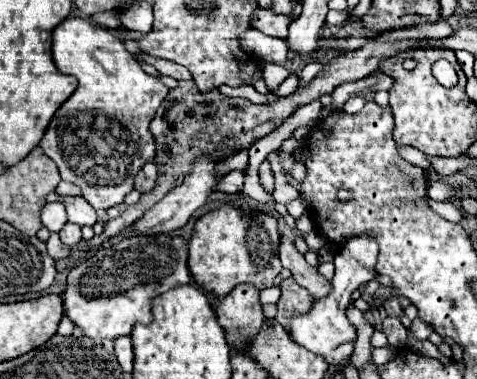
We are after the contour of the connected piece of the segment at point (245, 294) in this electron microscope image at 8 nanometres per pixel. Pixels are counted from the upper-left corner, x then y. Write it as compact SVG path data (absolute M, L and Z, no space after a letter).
M241 284L231 294L221 298L215 306L215 312L219 326L225 332L227 344L235 352L243 352L243 346L249 346L249 340L261 332L261 326L265 322L259 290L251 284Z

